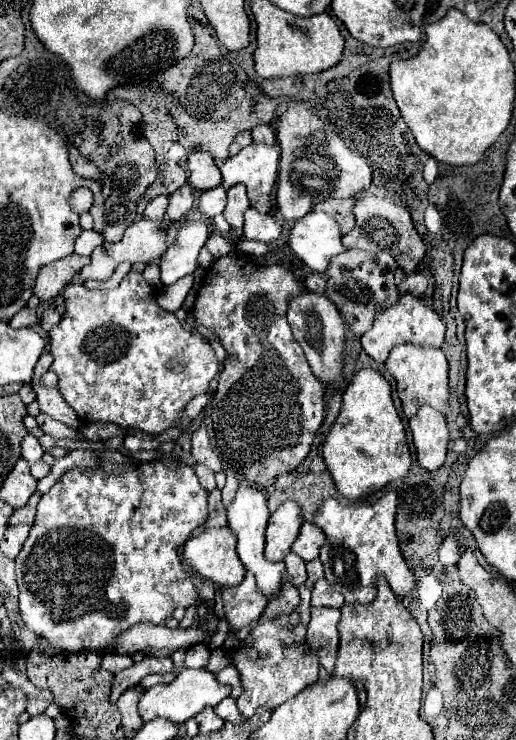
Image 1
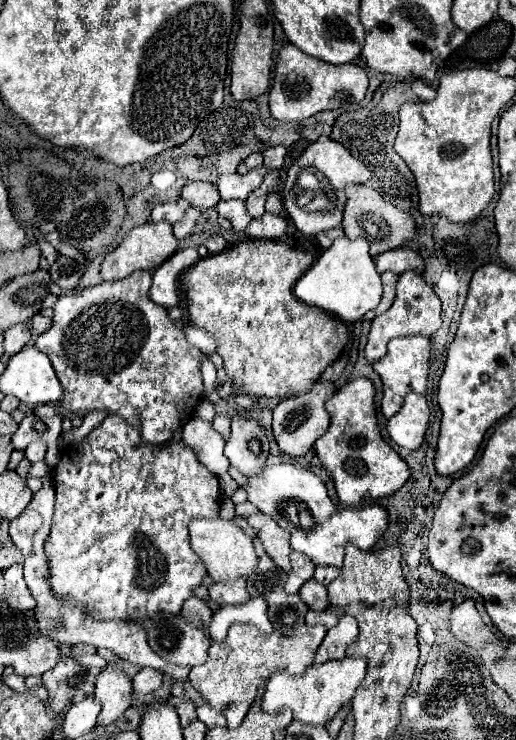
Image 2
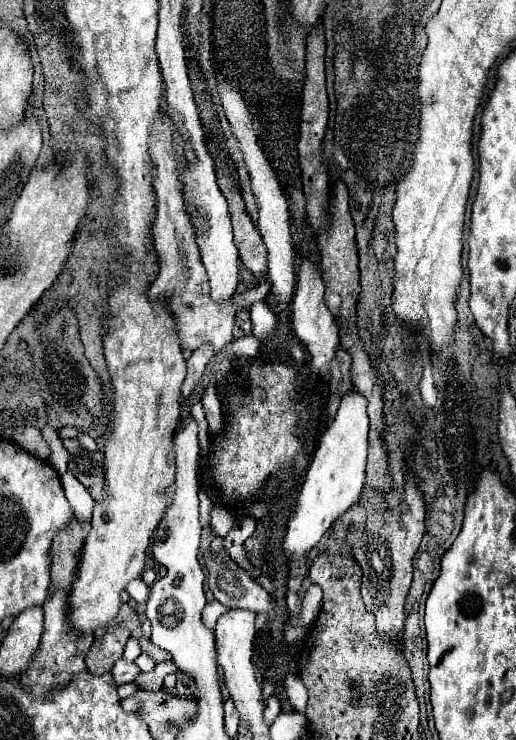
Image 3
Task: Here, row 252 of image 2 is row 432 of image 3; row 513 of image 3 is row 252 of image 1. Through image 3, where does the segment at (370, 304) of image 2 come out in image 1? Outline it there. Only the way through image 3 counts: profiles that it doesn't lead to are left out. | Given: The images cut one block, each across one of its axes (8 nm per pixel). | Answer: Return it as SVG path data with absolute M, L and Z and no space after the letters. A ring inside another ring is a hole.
M308 212L296 220L288 236L290 250L314 272L326 272L330 260L344 254L342 234L336 220L324 212Z

